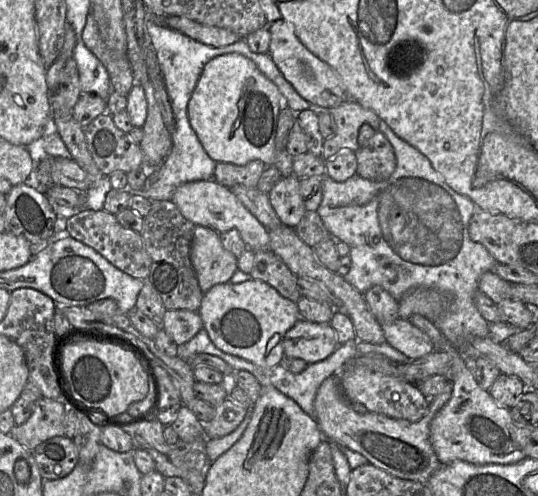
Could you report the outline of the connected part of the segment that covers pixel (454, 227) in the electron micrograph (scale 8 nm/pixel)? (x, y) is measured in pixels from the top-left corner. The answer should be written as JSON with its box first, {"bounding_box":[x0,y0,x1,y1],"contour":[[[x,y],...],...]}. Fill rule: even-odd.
{"bounding_box":[317,119,519,357],"contour":[[[382,119],[378,131],[386,136],[396,155],[396,168],[388,179],[374,182],[355,174],[346,181],[337,182],[327,175],[322,177],[323,198],[317,213],[331,237],[350,247],[351,268],[342,277],[363,294],[373,286],[380,286],[397,301],[416,288],[428,288],[446,294],[451,299],[449,310],[433,324],[463,357],[464,350],[474,338],[489,335],[495,343],[504,344],[506,339],[519,329],[507,322],[489,324],[474,303],[479,278],[499,264],[491,253],[482,244],[473,241],[469,234],[472,216],[482,209],[467,197],[455,192],[433,168],[430,160],[398,137]]]}

